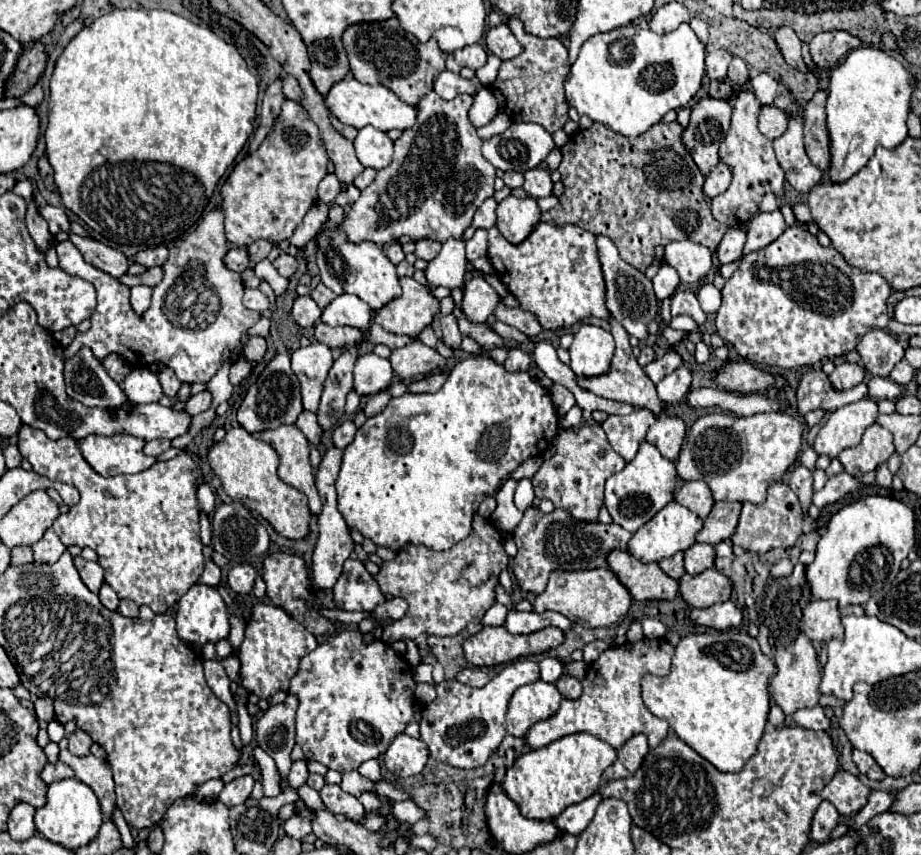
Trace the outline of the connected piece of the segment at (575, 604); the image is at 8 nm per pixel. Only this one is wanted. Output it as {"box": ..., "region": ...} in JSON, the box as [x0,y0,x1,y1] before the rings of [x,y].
{"box":[535,567,631,627],"region":[[[603,567],[603,569],[587,569],[587,571],[569,571],[561,573],[555,571],[549,577],[547,589],[535,597],[535,611],[557,611],[571,619],[573,623],[581,623],[583,627],[607,627],[625,619],[631,607],[631,593],[629,589],[617,579],[617,575]]]}

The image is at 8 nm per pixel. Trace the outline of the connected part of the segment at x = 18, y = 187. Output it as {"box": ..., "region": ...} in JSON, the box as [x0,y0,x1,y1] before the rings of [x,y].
{"box":[11,179,33,201],"region":[[[17,179],[17,183],[15,183],[15,187],[11,189],[15,195],[21,195],[25,201],[29,201],[31,197],[33,197],[33,187],[31,187],[31,183],[27,181],[27,179]]]}

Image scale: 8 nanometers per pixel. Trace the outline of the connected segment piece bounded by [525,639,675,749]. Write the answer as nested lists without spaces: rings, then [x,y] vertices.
[[[641,639],[637,643],[625,643],[603,651],[603,655],[587,669],[587,675],[583,679],[583,695],[575,701],[563,699],[559,711],[553,717],[535,723],[525,737],[527,745],[539,749],[565,735],[585,731],[603,739],[613,749],[619,749],[627,739],[631,739],[637,733],[643,733],[649,739],[651,749],[657,747],[669,735],[671,727],[665,719],[651,715],[645,707],[641,699],[641,679],[647,673],[667,675],[671,669],[673,653],[675,647],[667,639]]]

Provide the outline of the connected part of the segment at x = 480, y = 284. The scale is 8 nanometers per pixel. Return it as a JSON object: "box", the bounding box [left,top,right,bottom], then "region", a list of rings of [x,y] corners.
{"box":[461,277,497,323],"region":[[[475,277],[465,281],[461,309],[471,323],[485,323],[493,315],[497,301],[497,291],[485,279]]]}

